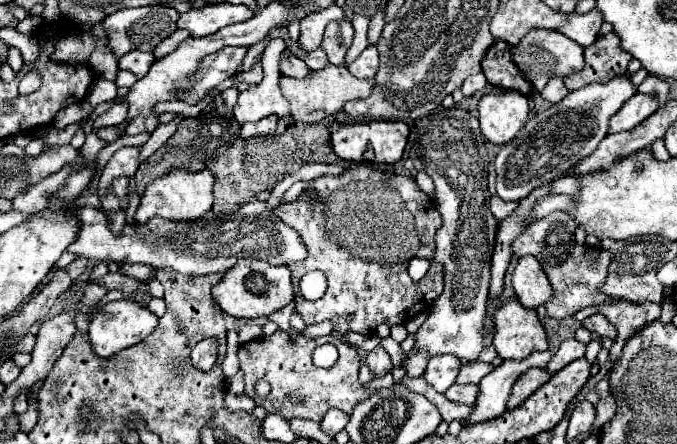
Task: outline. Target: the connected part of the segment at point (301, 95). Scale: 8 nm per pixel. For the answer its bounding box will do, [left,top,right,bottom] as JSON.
[280,64,374,124]

